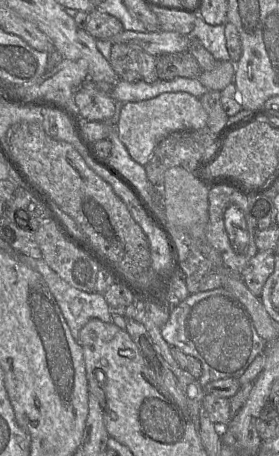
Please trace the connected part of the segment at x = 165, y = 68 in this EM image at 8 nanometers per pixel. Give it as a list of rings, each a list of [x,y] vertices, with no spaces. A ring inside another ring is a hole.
[[[188,51],[162,54],[156,58],[157,75],[161,80],[198,78],[202,72],[196,58]]]

